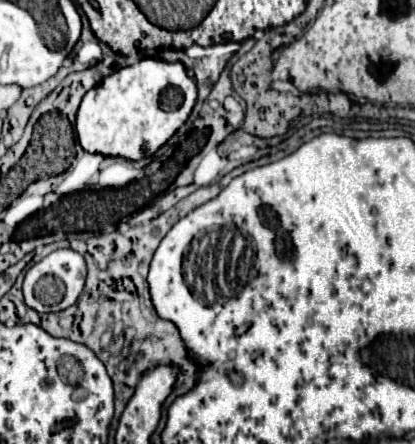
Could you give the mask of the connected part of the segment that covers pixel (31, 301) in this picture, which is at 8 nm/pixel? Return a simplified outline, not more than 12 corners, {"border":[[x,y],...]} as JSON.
{"border":[[71,248],[33,264],[25,304],[39,314],[73,306],[87,266]]}

